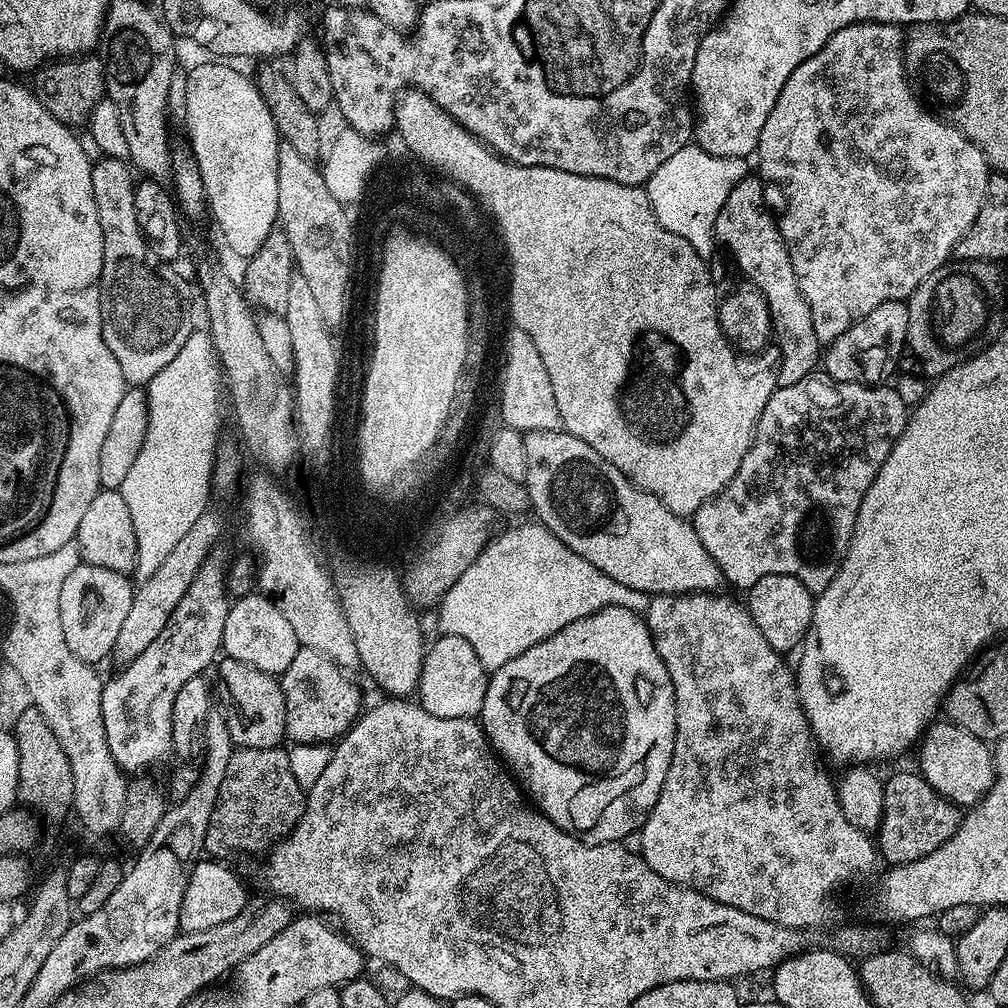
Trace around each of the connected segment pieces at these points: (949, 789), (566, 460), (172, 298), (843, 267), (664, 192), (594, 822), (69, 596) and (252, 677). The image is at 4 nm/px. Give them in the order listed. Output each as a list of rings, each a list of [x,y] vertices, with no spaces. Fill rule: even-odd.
[[[933,722],[928,725],[919,741],[920,765],[918,771],[926,783],[951,804],[971,806],[977,804],[992,785],[993,749],[974,734],[962,730],[951,722]]]
[[[563,430],[558,432],[525,432],[523,437],[526,446],[526,474],[522,483],[524,489],[528,491],[531,511],[533,513],[536,511],[535,519],[551,530],[563,544],[570,546],[570,550],[574,550],[574,554],[586,558],[586,562],[590,562],[590,566],[598,566],[598,570],[602,570],[602,574],[614,578],[614,582],[622,582],[622,586],[630,586],[630,590],[646,592],[649,597],[680,596],[684,592],[715,593],[719,589],[716,587],[725,583],[718,562],[714,562],[714,558],[710,558],[710,554],[706,554],[706,546],[702,546],[702,538],[698,538],[691,519],[674,514],[674,510],[670,510],[658,498],[654,498],[654,494],[642,490],[637,484],[631,484],[626,478],[626,474],[622,474],[622,470],[618,470],[613,464],[606,462],[606,458],[602,458],[602,454],[598,454],[598,450],[586,446],[586,442],[582,442],[582,438],[574,438],[574,434]]]
[[[103,157],[92,165],[92,185],[94,186],[94,206],[98,206],[98,222],[102,226],[102,274],[100,275],[100,313],[102,314],[102,338],[110,346],[110,354],[118,358],[122,366],[125,385],[147,386],[154,374],[174,359],[174,354],[182,350],[186,338],[194,331],[192,324],[192,304],[188,299],[192,292],[188,284],[175,272],[171,263],[159,260],[148,240],[138,226],[138,216],[134,214],[134,194],[137,181],[132,180],[133,169],[128,160]]]
[[[892,22],[876,24],[852,23],[845,28],[837,28],[836,33],[828,38],[820,46],[817,52],[813,52],[810,58],[802,62],[794,70],[794,74],[788,76],[786,86],[778,94],[778,98],[772,102],[770,114],[764,117],[764,125],[760,131],[760,139],[756,141],[755,159],[760,159],[759,175],[769,185],[780,184],[784,191],[784,217],[778,220],[778,227],[784,240],[842,240],[840,250],[828,248],[826,254],[808,254],[810,258],[804,258],[804,252],[800,258],[792,263],[798,272],[794,272],[794,278],[798,278],[798,290],[802,290],[802,298],[806,298],[806,306],[810,306],[810,314],[814,318],[814,334],[820,339],[821,345],[827,346],[838,338],[850,326],[854,326],[870,310],[878,310],[882,302],[891,300],[907,301],[912,291],[926,278],[926,274],[934,274],[955,253],[956,244],[970,230],[970,226],[978,218],[978,210],[988,193],[988,178],[990,169],[988,159],[974,146],[974,142],[965,139],[955,126],[946,123],[931,111],[926,112],[916,100],[908,84],[908,76],[903,64],[904,37],[899,32],[897,25]]]
[[[695,146],[678,150],[678,154],[674,154],[674,158],[666,158],[666,162],[662,162],[662,166],[658,166],[658,170],[654,170],[654,174],[646,185],[646,191],[658,222],[666,230],[686,238],[686,242],[690,242],[690,246],[694,246],[694,250],[699,256],[711,257],[716,219],[726,198],[730,198],[730,190],[734,190],[734,186],[738,186],[738,182],[744,176],[749,175],[748,163],[749,161],[743,156],[715,156]]]
[[[610,606],[586,618],[580,618],[578,622],[572,622],[558,634],[530,646],[530,650],[518,654],[518,658],[506,662],[506,666],[491,673],[478,720],[497,757],[511,769],[515,779],[523,785],[539,811],[553,820],[564,832],[571,832],[585,844],[615,844],[620,842],[624,835],[643,828],[654,802],[658,802],[658,794],[662,790],[662,782],[666,782],[666,770],[674,754],[676,699],[674,685],[670,682],[670,674],[666,670],[666,662],[662,662],[654,646],[645,617],[622,606]]]
[[[80,563],[67,576],[62,585],[62,598],[58,598],[58,614],[62,614],[62,635],[74,658],[82,658],[82,662],[96,666],[99,660],[107,661],[111,657],[132,601],[134,584],[128,579],[123,572],[86,563]]]
[[[221,659],[220,680],[228,691],[228,700],[232,709],[227,709],[226,719],[233,745],[241,748],[275,748],[286,740],[286,698],[282,694],[279,679],[262,670],[254,670],[254,666],[246,666],[246,662]]]

